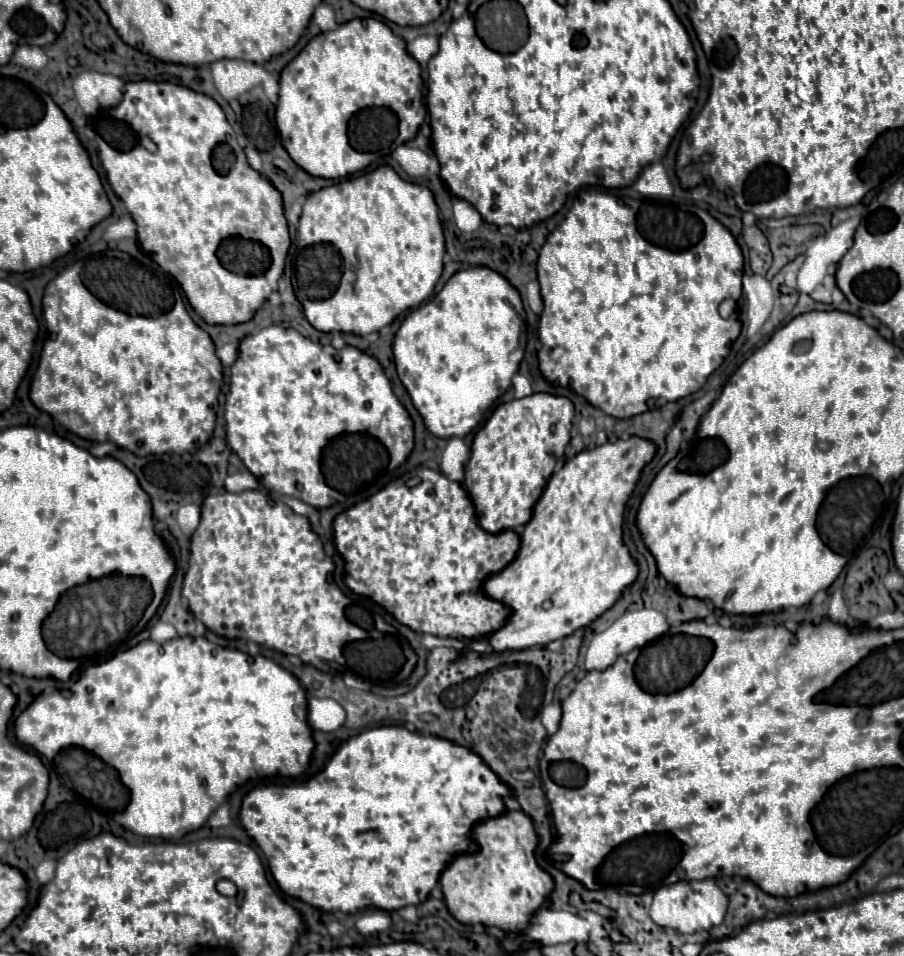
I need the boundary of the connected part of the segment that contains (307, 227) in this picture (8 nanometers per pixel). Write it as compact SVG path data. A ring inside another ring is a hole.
M379 166L373 172L321 188L307 198L297 228L297 276L293 276L293 292L315 330L365 336L379 332L401 312L417 308L433 294L443 270L444 255L439 210L429 188L405 182L393 168Z

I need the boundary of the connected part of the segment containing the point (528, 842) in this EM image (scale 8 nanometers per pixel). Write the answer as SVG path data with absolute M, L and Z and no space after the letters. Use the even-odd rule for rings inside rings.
M515 810L485 818L473 828L471 840L479 846L477 852L457 854L441 872L439 884L449 912L461 924L485 924L515 932L523 930L529 916L553 890L553 878L537 866L533 856L537 834L531 818Z

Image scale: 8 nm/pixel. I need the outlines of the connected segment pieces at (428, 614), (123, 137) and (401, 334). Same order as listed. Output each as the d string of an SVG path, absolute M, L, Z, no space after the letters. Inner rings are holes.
M423 466L409 473L407 478L412 476L421 479L417 486L409 488L401 478L393 480L383 490L351 506L333 520L333 542L345 560L345 586L349 586L355 594L371 598L397 622L415 632L443 638L487 636L503 626L509 610L501 602L485 596L483 582L491 574L501 572L515 558L519 550L519 536L512 530L504 530L491 538L491 534L475 522L475 510L471 508L471 500L459 482L453 482L441 472Z
M139 80L139 82L127 82L123 86L123 100L113 106L107 108L103 112L99 112L93 118L93 130L97 134L99 140L99 158L101 164L109 176L109 182L113 186L113 190L117 192L117 196L125 202L125 208L129 210L129 214L133 216L135 224L137 224L137 236L141 242L141 248L153 256L153 260L171 276L175 276L175 280L181 284L189 304L193 306L193 310L207 322L207 324L239 324L239 322L247 322L253 318L253 314L257 312L257 308L267 300L267 296L277 290L277 280L283 274L283 264L285 264L285 256L287 250L291 246L291 238L287 232L287 222L283 216L283 206L281 206L281 194L269 184L269 180L265 180L259 172L251 170L245 158L243 148L237 144L235 132L229 126L225 112L221 110L221 106L199 92L193 92L185 86L179 84L169 84L169 82L153 82L153 80ZM135 134L147 136L157 150L149 152L143 146L137 146L137 138Z
M477 266L453 274L433 300L413 310L403 320L395 334L393 354L399 380L409 392L413 406L419 410L425 428L437 438L461 438L483 420L485 410L489 410L495 398L511 386L511 378L519 368L525 344L525 310L519 292L501 274Z

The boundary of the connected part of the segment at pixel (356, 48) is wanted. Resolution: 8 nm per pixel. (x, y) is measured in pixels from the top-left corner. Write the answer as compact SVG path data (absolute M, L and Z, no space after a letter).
M355 18L335 30L321 32L281 70L281 90L275 106L275 126L281 134L281 144L291 160L311 176L335 180L361 172L415 138L425 120L421 84L419 64L407 54L405 42L381 20Z

